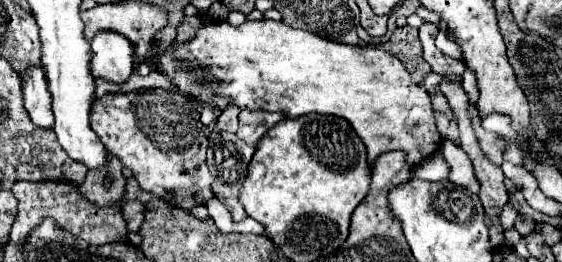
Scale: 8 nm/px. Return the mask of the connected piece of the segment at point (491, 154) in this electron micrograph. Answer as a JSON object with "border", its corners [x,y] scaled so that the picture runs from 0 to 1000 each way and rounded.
{"border":[[[833,385],[833,431],[836,431],[836,462],[840,462],[840,492],[847,508],[847,531],[851,531],[851,553],[858,561],[858,576],[865,584],[865,599],[879,622],[879,630],[893,630],[893,576],[897,576],[897,546],[872,500],[865,500],[858,485],[858,462],[851,447],[851,424],[847,424],[847,401],[840,385]]]}

